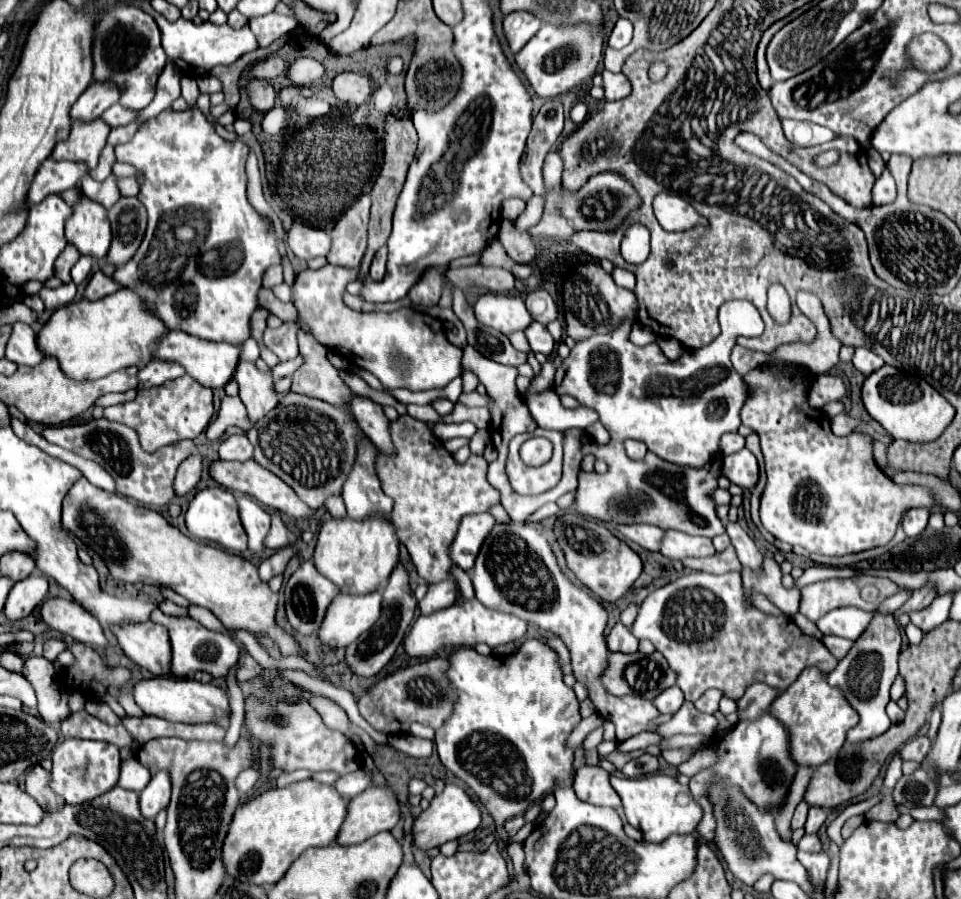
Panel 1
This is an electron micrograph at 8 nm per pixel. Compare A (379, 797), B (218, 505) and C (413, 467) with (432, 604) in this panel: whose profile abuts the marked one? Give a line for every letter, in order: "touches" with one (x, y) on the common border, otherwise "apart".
A: apart
B: apart
C: touches (440, 580)

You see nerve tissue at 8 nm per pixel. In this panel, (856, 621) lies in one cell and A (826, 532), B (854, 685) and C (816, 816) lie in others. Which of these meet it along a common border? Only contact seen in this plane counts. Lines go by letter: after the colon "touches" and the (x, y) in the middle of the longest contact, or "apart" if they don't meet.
A: apart
B: touches (866, 628)
C: apart

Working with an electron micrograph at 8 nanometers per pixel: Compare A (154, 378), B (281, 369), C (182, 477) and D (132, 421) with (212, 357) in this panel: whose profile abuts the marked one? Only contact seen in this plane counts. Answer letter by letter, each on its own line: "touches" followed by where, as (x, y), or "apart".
A: touches (175, 362)
B: apart
C: apart
D: touches (198, 382)

